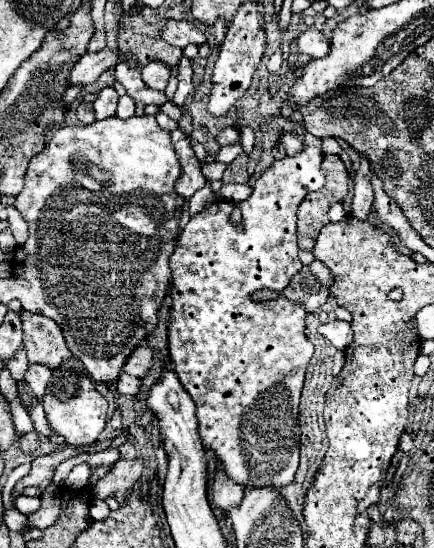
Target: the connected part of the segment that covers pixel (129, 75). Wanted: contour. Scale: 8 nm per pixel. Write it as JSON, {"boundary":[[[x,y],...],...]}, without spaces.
{"boundary":[[[118,64],[116,66],[116,80],[126,86],[126,90],[148,90],[148,86],[144,84],[140,70],[132,68],[128,64]]]}

